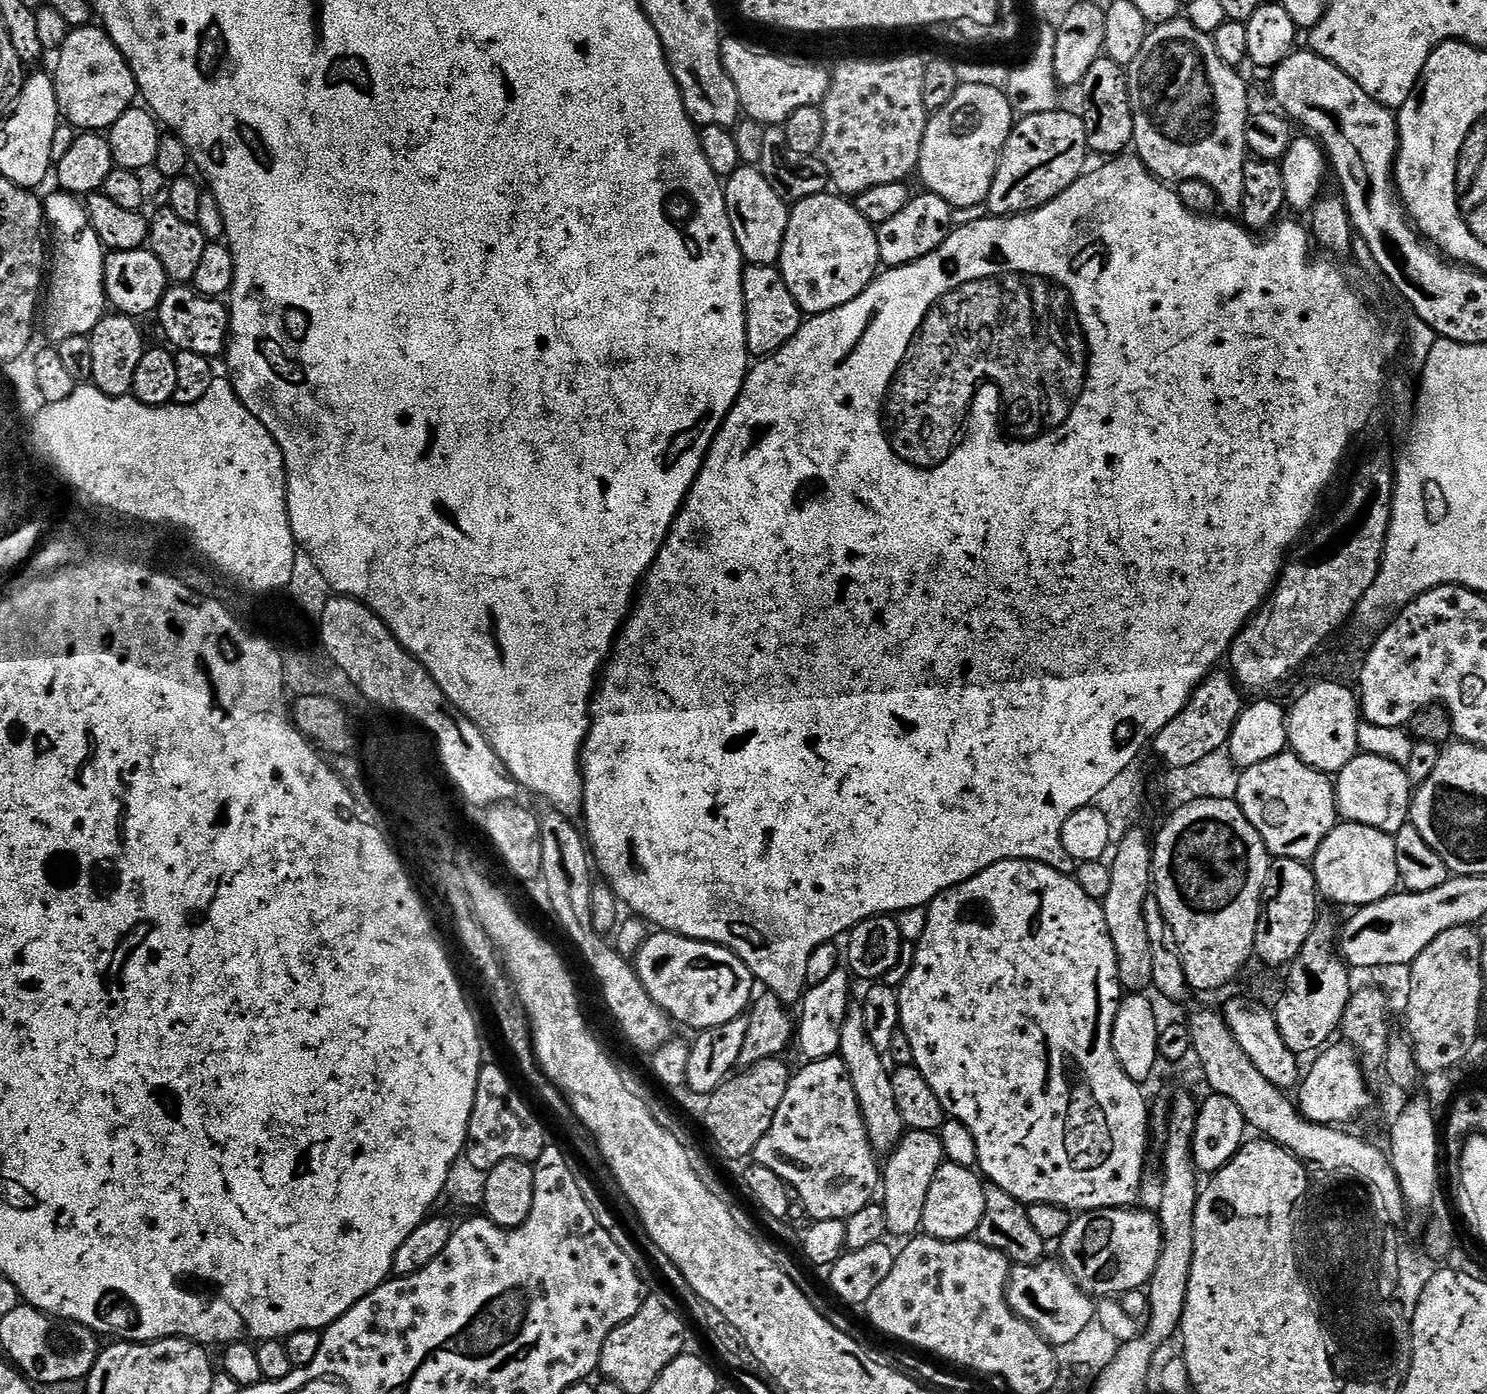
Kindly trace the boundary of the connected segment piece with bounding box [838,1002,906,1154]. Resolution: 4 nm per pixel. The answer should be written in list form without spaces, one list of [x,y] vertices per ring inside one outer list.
[[[852,1002],[848,1005],[848,1013],[842,1022],[838,1055],[844,1061],[846,1070],[850,1074],[850,1082],[854,1086],[860,1113],[864,1116],[864,1126],[868,1131],[868,1141],[872,1143],[873,1152],[891,1153],[892,1149],[900,1143],[900,1138],[905,1135],[906,1129],[902,1122],[902,1114],[898,1114],[898,1106],[894,1106],[890,1072],[888,1068],[884,1069],[885,1057],[872,1045],[866,1034],[866,1024],[862,1022],[862,1010],[859,1003]]]

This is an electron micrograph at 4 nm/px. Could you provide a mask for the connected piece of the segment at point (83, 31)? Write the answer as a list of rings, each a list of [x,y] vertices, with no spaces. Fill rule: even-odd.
[[[100,26],[71,29],[55,53],[56,97],[61,117],[76,130],[107,130],[137,99],[136,79],[126,58]]]

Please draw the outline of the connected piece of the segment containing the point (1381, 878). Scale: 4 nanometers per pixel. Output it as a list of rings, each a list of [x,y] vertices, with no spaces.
[[[1337,823],[1322,846],[1318,846],[1310,867],[1316,876],[1319,895],[1336,904],[1349,904],[1352,910],[1385,900],[1400,884],[1395,839],[1387,832],[1361,824]]]

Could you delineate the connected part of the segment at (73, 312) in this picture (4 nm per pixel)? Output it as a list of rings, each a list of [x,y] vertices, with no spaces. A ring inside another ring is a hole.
[[[55,190],[48,198],[43,199],[45,223],[50,231],[50,279],[46,284],[46,304],[48,313],[43,313],[42,324],[48,327],[48,336],[52,342],[59,342],[75,336],[88,336],[98,326],[109,307],[108,295],[104,289],[104,243],[89,224],[85,205],[71,193]]]

